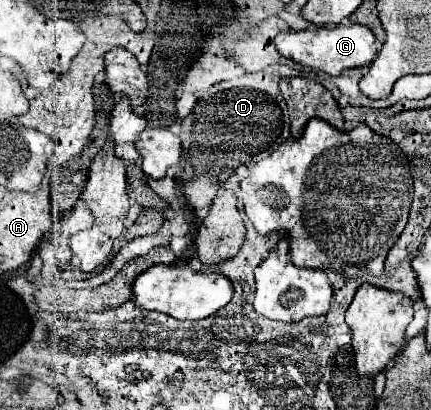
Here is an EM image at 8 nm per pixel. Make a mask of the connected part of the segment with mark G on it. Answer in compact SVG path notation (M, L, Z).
M357 23L335 27L309 27L305 31L285 31L275 37L275 45L283 57L289 57L295 63L307 65L311 69L325 71L329 75L339 75L345 69L369 65L377 55L375 35L369 27Z

